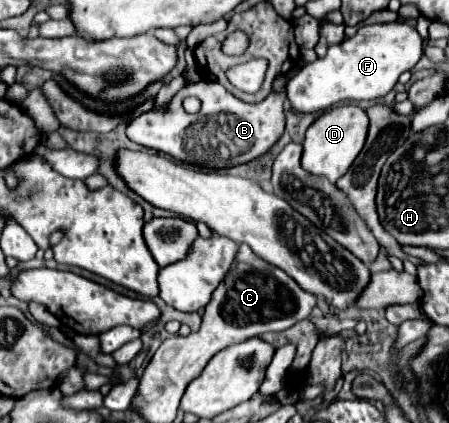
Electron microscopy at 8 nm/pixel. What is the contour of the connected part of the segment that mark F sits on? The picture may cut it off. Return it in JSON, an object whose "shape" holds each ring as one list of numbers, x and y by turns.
{"shape":[[402,20,402,22,390,22,390,24,372,24,372,26,360,26,356,36,344,38,340,44,334,44,328,48,328,54,304,64,296,76,288,82,288,100,296,112,318,112,326,110,338,102,360,102,360,100,376,100,386,96,398,82,398,76,406,70,412,70,416,62,422,56,422,36,416,32,416,28]]}

